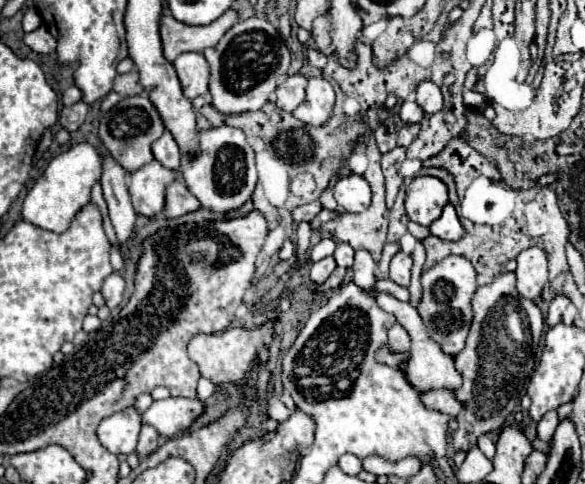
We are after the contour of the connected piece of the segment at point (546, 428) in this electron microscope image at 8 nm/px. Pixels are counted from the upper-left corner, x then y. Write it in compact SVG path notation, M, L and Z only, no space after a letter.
M549 410L537 424L537 436L545 442L551 442L553 438L553 432L555 432L555 426L557 426L559 418L557 418L557 410Z

